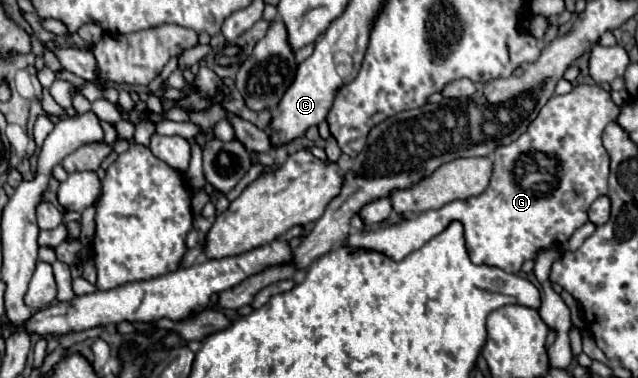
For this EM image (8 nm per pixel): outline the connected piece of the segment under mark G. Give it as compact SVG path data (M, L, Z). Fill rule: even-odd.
M579 84L565 96L551 96L547 106L543 106L531 126L511 144L499 146L493 154L493 176L491 184L481 196L455 200L445 204L439 210L429 210L423 214L415 214L411 218L403 218L397 224L387 228L369 228L363 232L353 230L345 242L347 248L381 252L391 260L403 260L413 250L421 248L429 238L441 234L451 222L461 222L465 228L467 252L473 264L495 266L505 272L517 274L525 260L535 260L541 248L549 246L565 246L571 234L587 222L589 206L607 194L607 176L609 176L609 154L603 146L603 130L609 122L613 122L619 114L619 106L613 104L609 92L601 86Z

